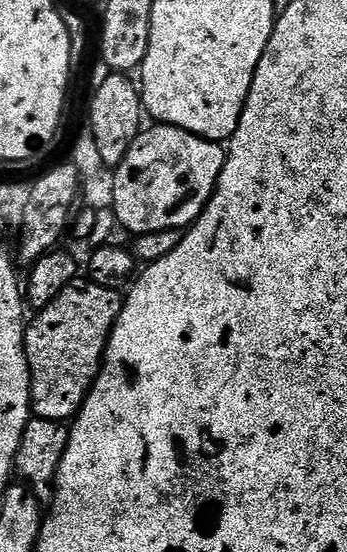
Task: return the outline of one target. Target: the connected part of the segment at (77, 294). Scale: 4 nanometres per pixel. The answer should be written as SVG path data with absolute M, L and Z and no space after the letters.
M73 281L50 305L27 324L24 352L32 374L32 414L37 419L68 421L100 376L100 364L114 325L124 308L120 291L91 281Z

